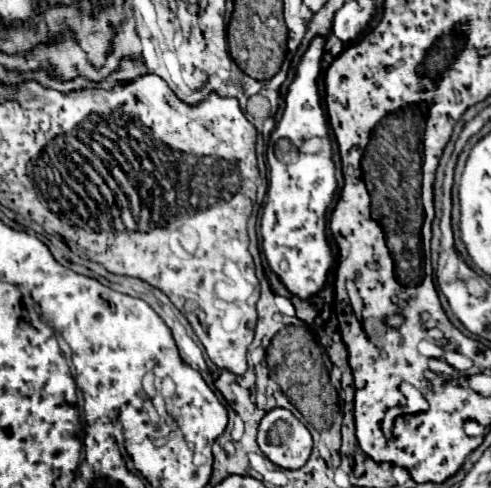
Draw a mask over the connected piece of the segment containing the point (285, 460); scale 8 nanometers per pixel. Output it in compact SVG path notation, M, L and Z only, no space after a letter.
M286 408L270 410L258 426L260 450L280 468L302 468L312 452L308 428Z

